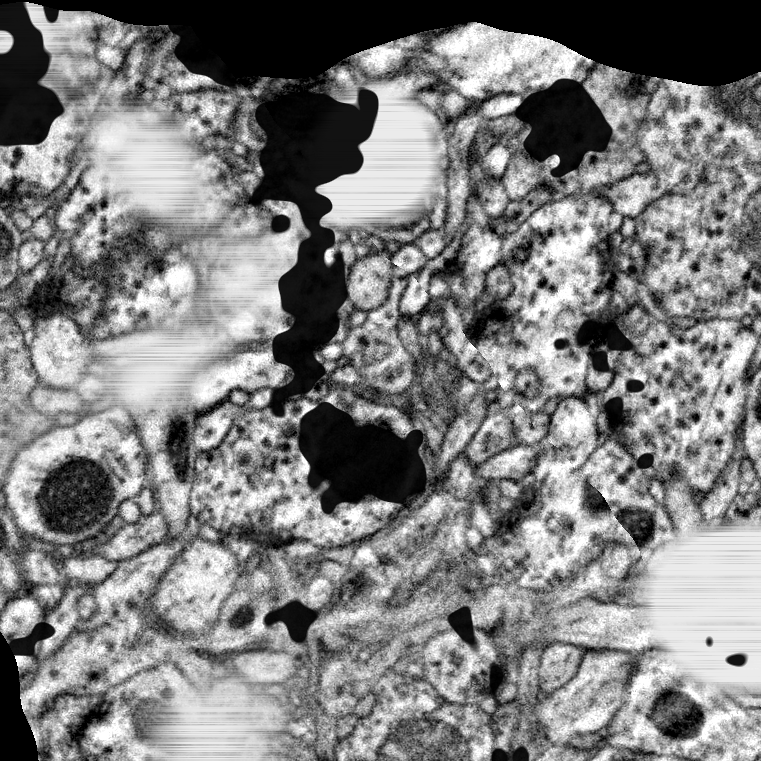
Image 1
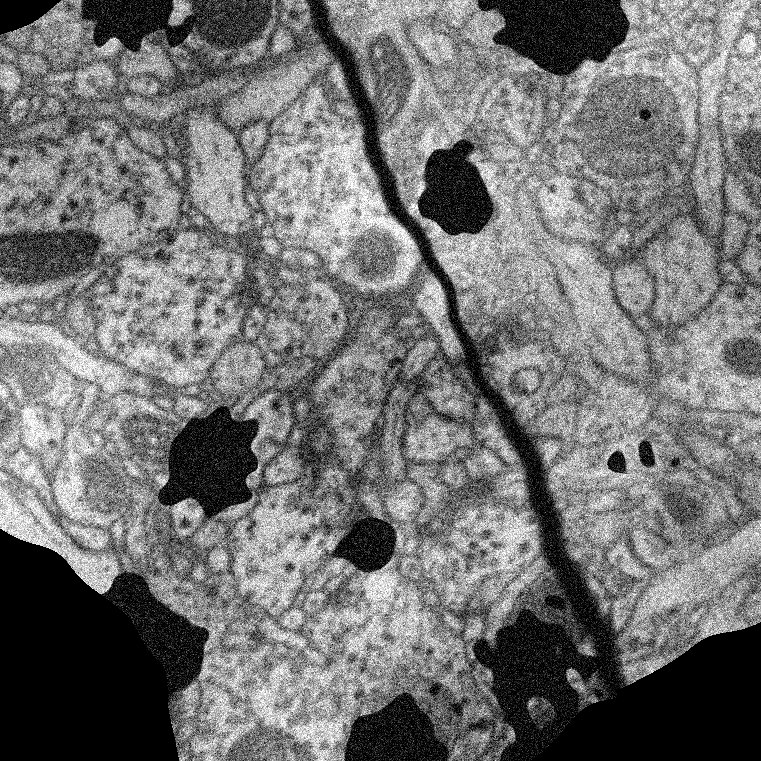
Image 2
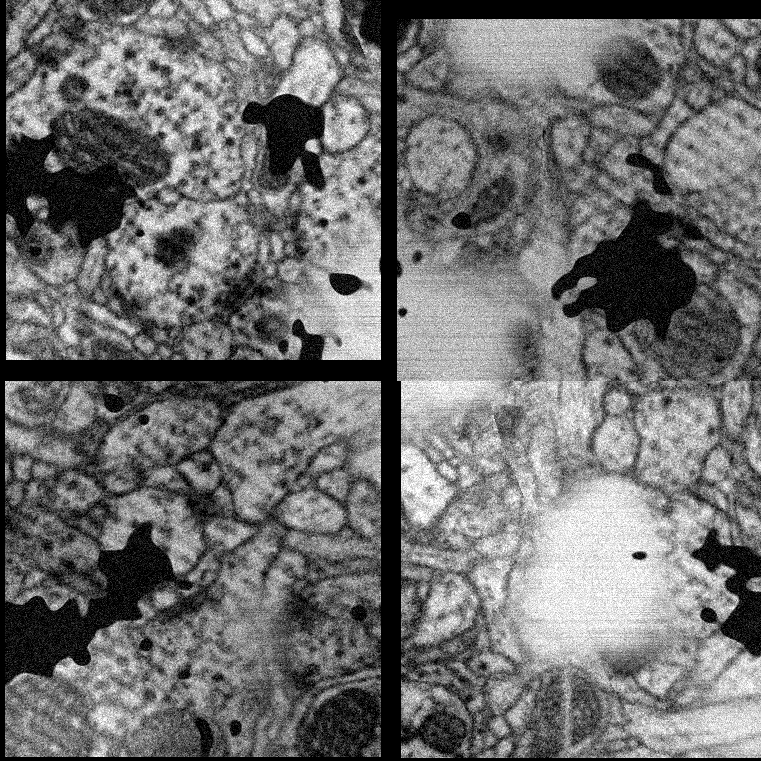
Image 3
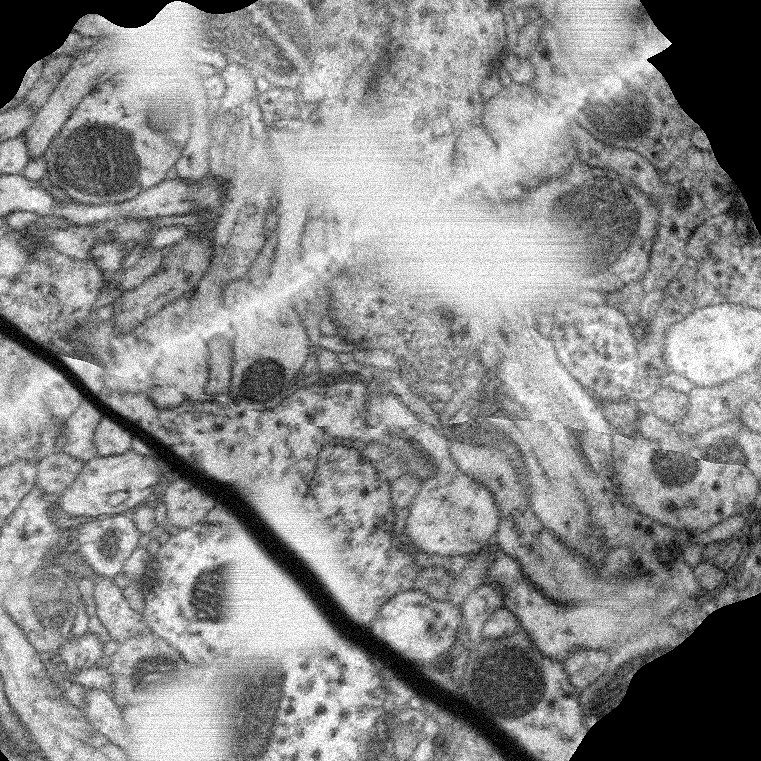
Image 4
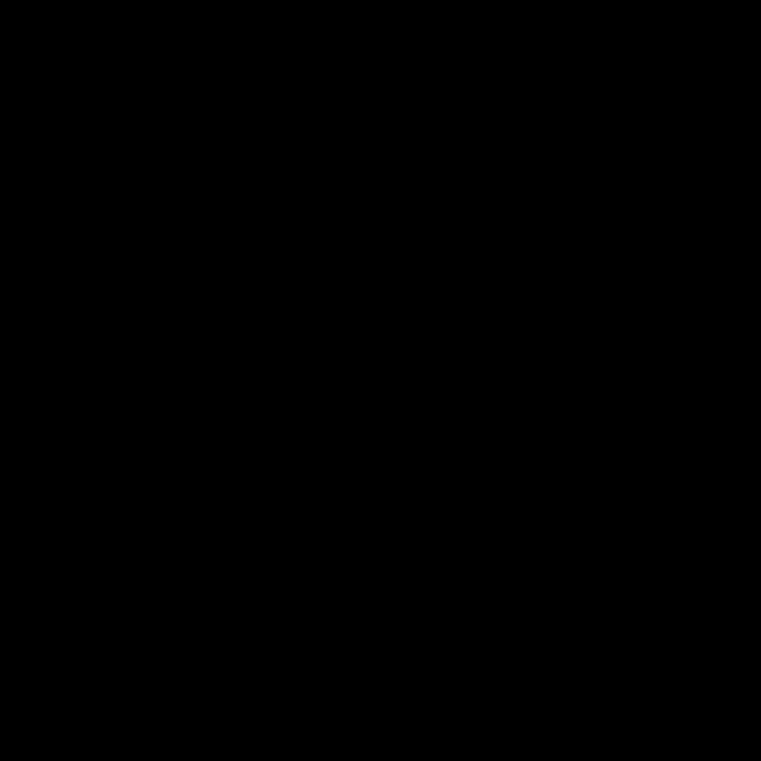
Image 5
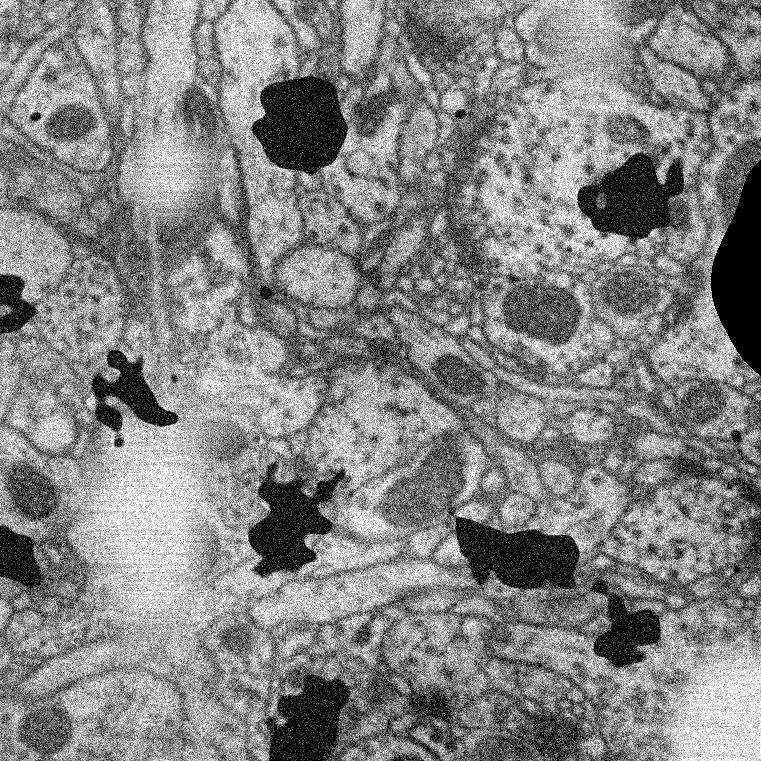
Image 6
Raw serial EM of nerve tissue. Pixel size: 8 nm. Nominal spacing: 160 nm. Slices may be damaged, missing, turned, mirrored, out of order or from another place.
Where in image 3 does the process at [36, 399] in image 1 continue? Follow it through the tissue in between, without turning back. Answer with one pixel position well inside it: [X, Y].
[282, 37]

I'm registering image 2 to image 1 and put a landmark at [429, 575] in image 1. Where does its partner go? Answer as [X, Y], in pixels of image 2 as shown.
[487, 246]

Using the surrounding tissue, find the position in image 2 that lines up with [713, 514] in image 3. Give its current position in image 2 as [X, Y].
[750, 298]

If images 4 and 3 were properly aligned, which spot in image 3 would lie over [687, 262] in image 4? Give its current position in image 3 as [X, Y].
[731, 240]

